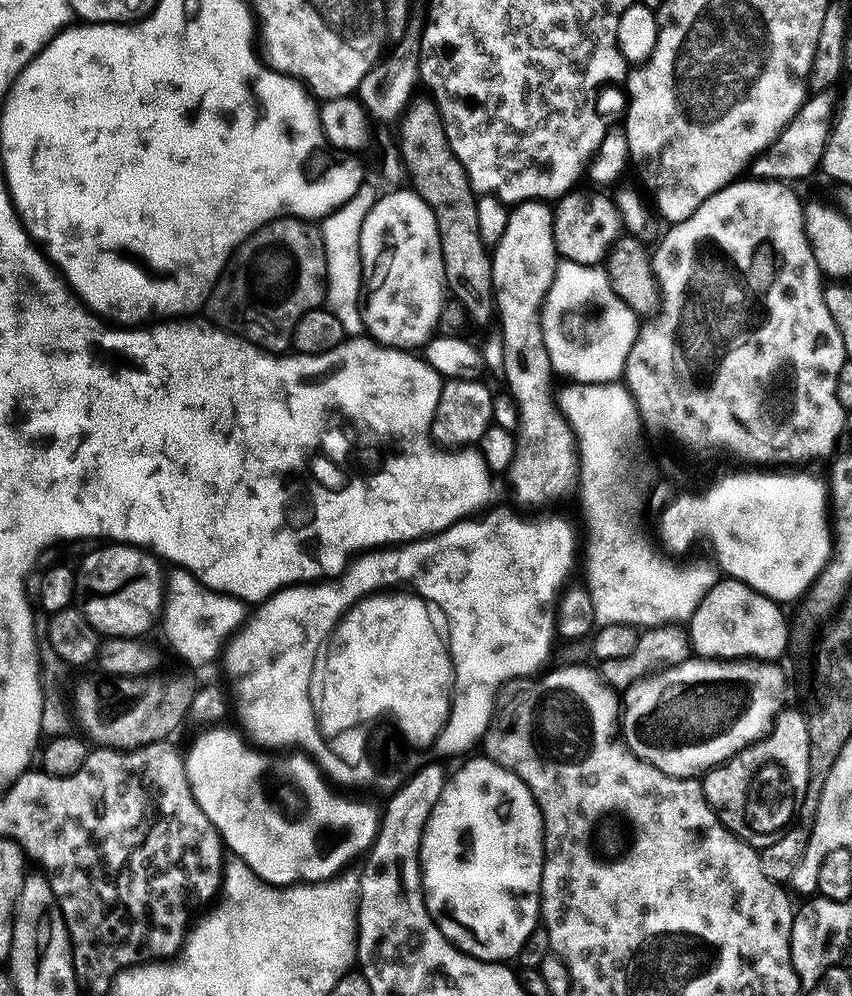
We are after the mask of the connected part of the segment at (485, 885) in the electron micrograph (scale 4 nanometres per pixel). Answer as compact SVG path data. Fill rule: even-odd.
M487 758L468 760L456 773L449 775L444 781L444 789L438 802L432 807L430 818L424 827L424 837L420 843L420 875L424 882L424 904L428 913L434 918L438 930L456 948L461 948L479 960L508 962L519 957L522 942L530 938L530 934L538 927L540 920L540 887L542 886L542 870L544 869L544 820L540 817L540 807L536 799L519 783L515 772L506 770L502 765Z

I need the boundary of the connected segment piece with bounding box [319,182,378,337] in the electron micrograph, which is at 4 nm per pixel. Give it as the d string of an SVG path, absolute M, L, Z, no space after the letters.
M365 182L354 190L354 198L350 202L342 202L329 216L323 217L319 225L322 242L326 250L326 286L324 298L326 307L332 311L334 318L342 322L342 330L349 337L359 336L364 332L362 318L362 293L364 291L364 275L362 274L362 258L360 257L360 239L362 238L362 222L370 210L374 210L378 199L378 191L371 182Z

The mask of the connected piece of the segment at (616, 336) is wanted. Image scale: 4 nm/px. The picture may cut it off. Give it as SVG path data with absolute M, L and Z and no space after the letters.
M560 260L540 307L540 325L553 373L560 375L561 372L568 376L564 378L577 384L611 384L624 375L624 363L630 354L630 346L634 346L638 316L622 302L622 298L618 298L618 294L614 294L603 267Z

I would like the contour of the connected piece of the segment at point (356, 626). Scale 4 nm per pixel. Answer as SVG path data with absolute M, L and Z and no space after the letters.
M381 590L371 596L363 596L349 612L335 624L321 653L316 658L312 671L312 709L316 715L316 725L320 732L340 732L340 728L348 728L348 724L356 724L356 720L368 720L368 716L376 718L376 712L392 712L400 720L400 728L412 736L413 749L431 749L435 745L442 726L448 721L448 711L452 708L452 655L448 652L446 625L433 605L424 597L416 595L412 590Z

